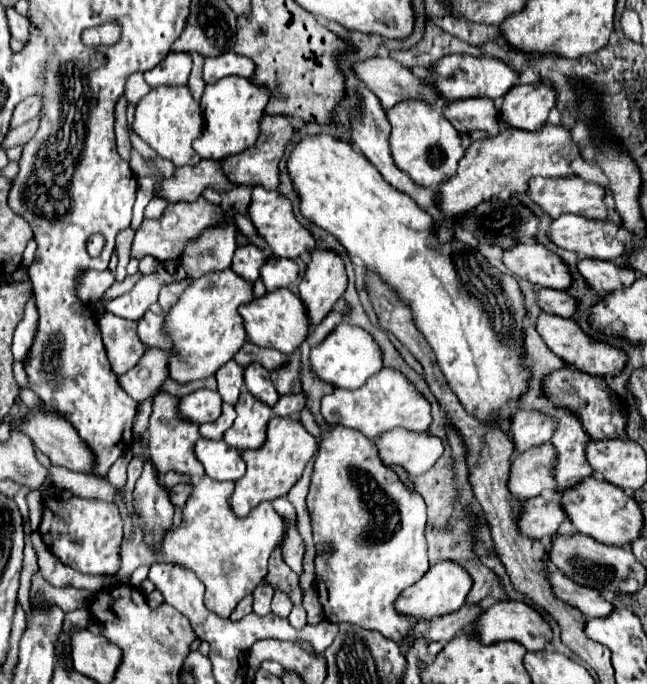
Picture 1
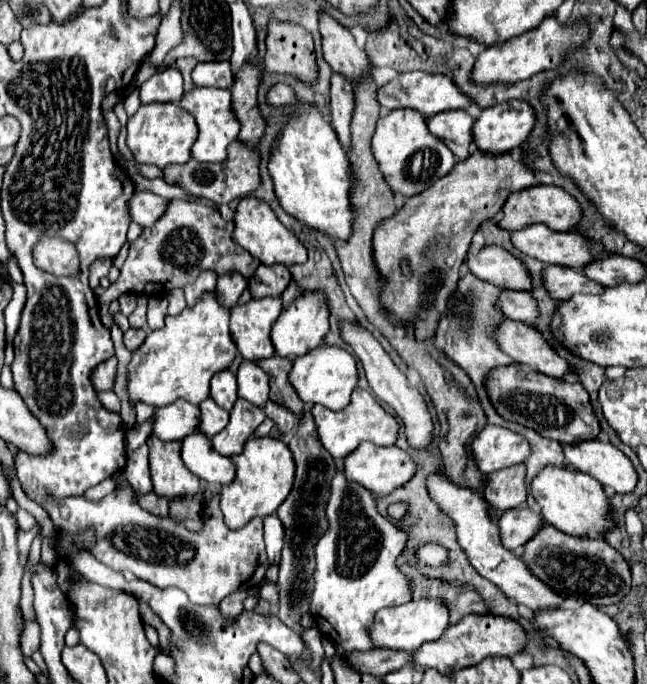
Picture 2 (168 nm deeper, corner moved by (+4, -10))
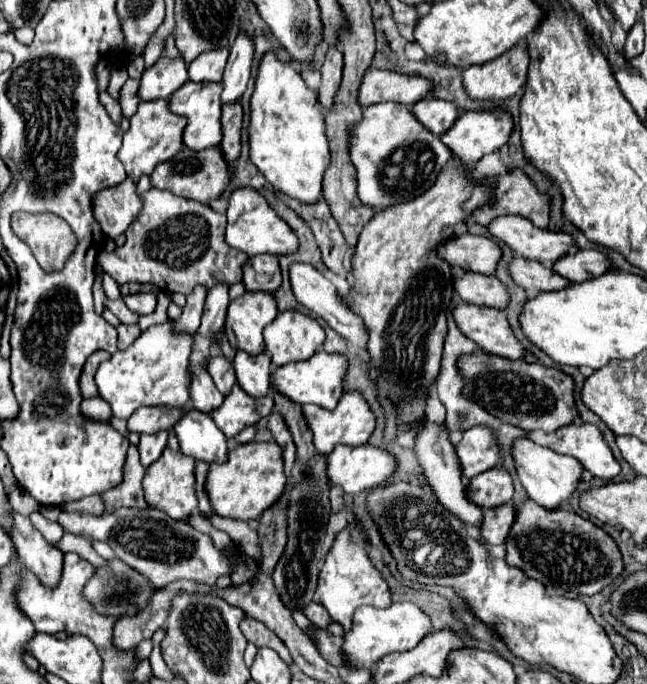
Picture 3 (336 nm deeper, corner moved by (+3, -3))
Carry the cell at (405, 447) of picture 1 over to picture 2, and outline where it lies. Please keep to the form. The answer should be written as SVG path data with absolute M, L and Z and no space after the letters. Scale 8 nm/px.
M364 442L344 458L344 476L346 476L346 480L364 486L376 498L388 496L396 488L404 486L414 476L414 470L416 470L416 464L412 462L412 458L396 446L376 446L376 444Z

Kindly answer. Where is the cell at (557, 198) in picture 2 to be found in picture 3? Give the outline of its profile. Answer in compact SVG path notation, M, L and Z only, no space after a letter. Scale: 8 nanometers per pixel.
M521 169L509 175L495 177L495 203L493 207L481 207L473 213L473 219L485 227L499 215L523 215L533 221L533 225L547 227L551 213L551 197L539 193L537 185Z

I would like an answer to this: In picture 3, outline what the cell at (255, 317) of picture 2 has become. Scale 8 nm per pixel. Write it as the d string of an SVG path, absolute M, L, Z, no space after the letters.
M251 293L233 299L227 309L225 333L235 349L249 355L265 351L263 327L277 317L277 301L273 293Z

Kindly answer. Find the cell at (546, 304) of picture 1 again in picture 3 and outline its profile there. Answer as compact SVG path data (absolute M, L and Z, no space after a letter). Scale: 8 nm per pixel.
M469 271L461 279L453 279L453 283L455 283L457 295L465 303L497 307L501 311L505 311L509 305L509 291L497 277Z

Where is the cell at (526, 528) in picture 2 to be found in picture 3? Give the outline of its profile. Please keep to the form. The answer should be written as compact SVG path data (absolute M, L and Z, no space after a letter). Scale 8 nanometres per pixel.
M513 503L499 505L497 509L485 509L483 527L481 527L481 535L485 543L491 543L491 545L505 543L505 537L509 535L509 529L513 527L515 515L517 515L517 507Z

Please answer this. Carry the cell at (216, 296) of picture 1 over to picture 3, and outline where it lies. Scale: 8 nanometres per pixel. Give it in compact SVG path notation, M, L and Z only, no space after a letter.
M173 321L149 327L125 351L117 351L97 369L99 395L111 403L113 415L129 419L143 405L185 407L189 403L189 373L195 333L175 333Z

